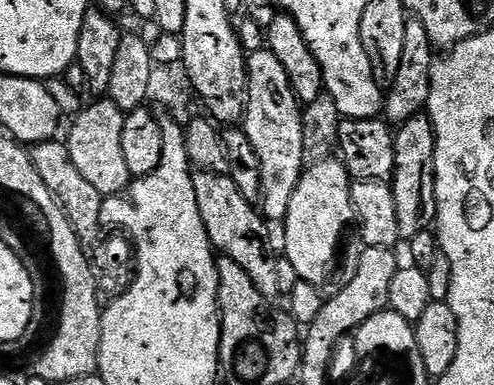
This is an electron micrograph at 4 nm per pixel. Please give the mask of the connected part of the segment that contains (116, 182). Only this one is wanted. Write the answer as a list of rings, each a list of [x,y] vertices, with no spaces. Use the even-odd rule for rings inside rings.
[[[108,97],[95,101],[98,102],[87,104],[81,113],[73,118],[70,135],[66,137],[69,154],[79,168],[80,175],[83,175],[96,191],[100,191],[104,197],[119,196],[129,188],[132,181],[120,144],[126,115]]]

